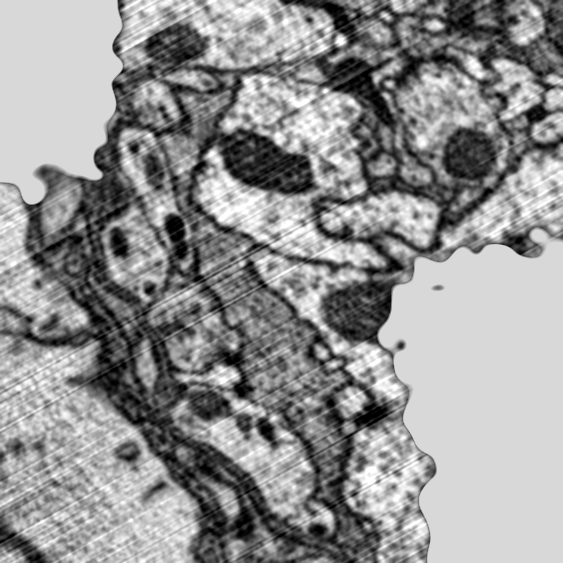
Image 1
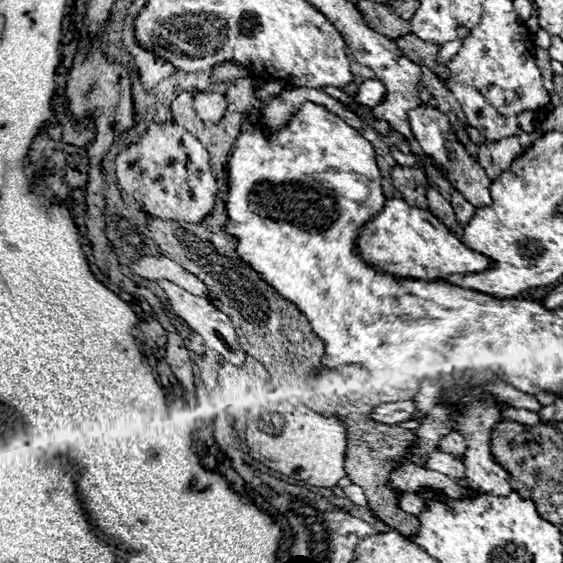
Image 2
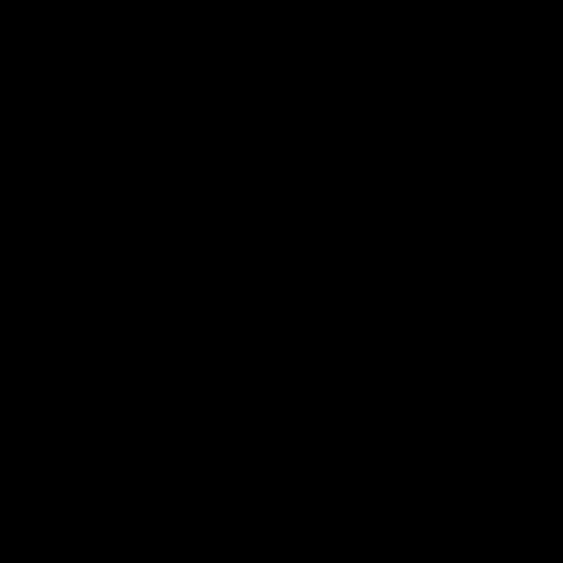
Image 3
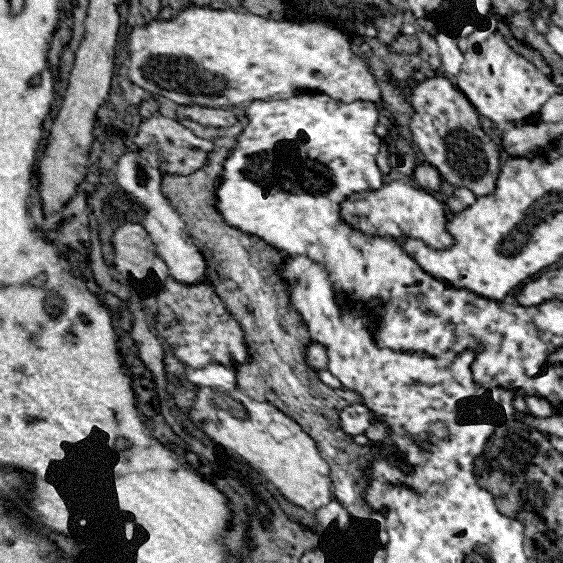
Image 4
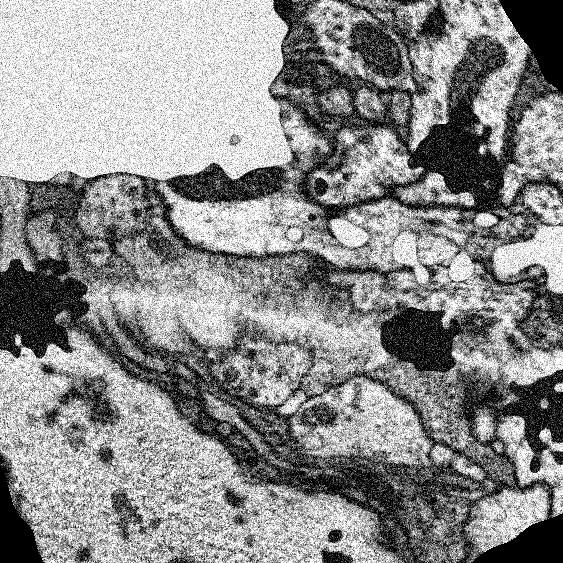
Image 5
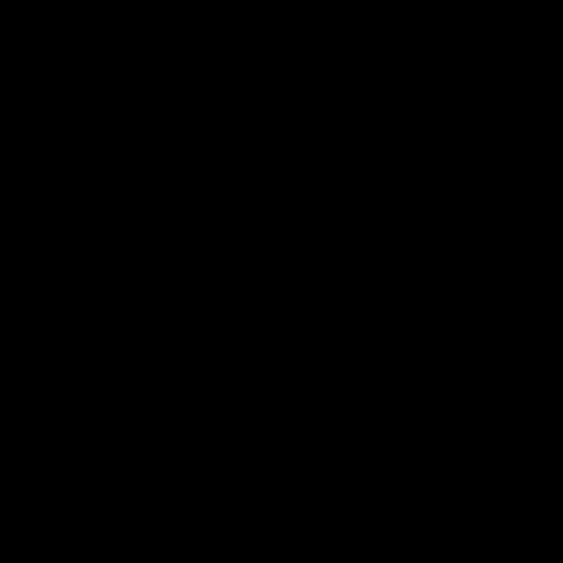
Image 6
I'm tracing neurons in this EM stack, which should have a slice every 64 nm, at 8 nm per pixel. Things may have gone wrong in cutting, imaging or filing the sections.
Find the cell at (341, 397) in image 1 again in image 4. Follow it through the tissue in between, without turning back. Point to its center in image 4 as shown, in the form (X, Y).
(355, 420)

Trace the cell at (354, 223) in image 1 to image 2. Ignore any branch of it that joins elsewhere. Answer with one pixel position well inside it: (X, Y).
(410, 241)

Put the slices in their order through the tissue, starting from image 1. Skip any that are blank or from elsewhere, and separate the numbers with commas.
1, 4, 5, 2

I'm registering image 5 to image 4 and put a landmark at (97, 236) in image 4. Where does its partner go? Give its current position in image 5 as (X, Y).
(109, 322)

